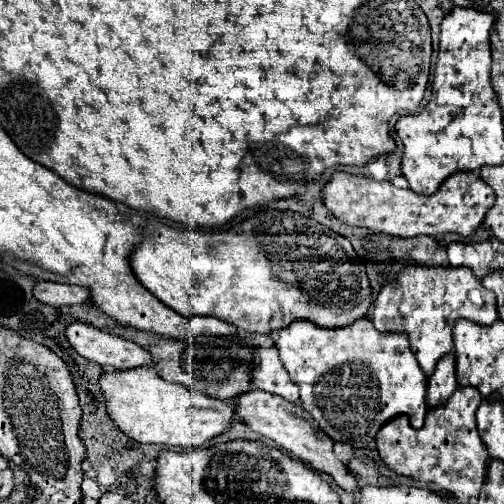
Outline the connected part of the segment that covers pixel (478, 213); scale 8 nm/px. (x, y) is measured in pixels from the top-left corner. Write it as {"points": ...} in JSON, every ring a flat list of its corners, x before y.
{"points":[[336,172,324,188,324,206,340,222,366,228,368,232,400,238,446,232,470,236,482,224,494,200,496,194,492,192,492,188,480,178,480,174,472,172,458,172,456,176,450,176,432,196,420,196,412,190,396,188,392,182,378,182,374,178,362,178,348,172]]}

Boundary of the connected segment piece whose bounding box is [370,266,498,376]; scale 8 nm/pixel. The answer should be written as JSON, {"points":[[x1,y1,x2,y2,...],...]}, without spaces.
{"points":[[406,266,394,282,384,284,370,312,370,320,378,332,408,334,410,346,426,376,434,372,434,366,442,356,452,352,452,328,458,318,482,326,494,324,498,318,496,296,474,278,472,270,450,266]]}

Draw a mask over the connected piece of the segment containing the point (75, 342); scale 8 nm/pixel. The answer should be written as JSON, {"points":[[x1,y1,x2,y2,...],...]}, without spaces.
{"points":[[72,322,66,328,66,338,80,356,104,368,130,370,136,366,148,366,152,362,148,350,140,348,138,344,106,334,82,322]]}

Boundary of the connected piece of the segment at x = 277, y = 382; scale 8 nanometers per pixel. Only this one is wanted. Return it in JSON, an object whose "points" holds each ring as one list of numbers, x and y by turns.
{"points":[[268,360,258,364,252,372,252,384,260,390,268,390,270,394,278,394,286,400,298,400,298,388,290,380,280,360]]}

